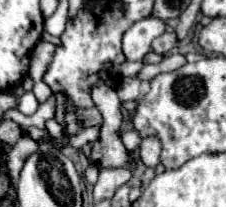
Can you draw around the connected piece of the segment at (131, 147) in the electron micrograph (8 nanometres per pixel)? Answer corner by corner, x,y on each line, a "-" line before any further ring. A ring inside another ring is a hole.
125,131
125,133
121,133
121,141
123,141
123,145
125,145
125,149
127,149
129,153
133,153
133,151
139,147
139,143
141,143
141,139
137,137
135,131

